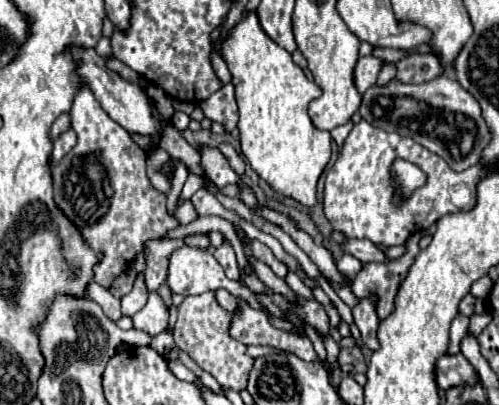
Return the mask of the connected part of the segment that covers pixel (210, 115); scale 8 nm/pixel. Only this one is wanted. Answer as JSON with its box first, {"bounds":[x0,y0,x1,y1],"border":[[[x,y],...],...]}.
{"bounds":[203,83,237,133],"border":[[[227,83],[223,89],[213,93],[203,101],[203,113],[207,119],[217,121],[225,127],[225,133],[231,133],[237,127],[237,103],[235,103],[235,87]]]}

